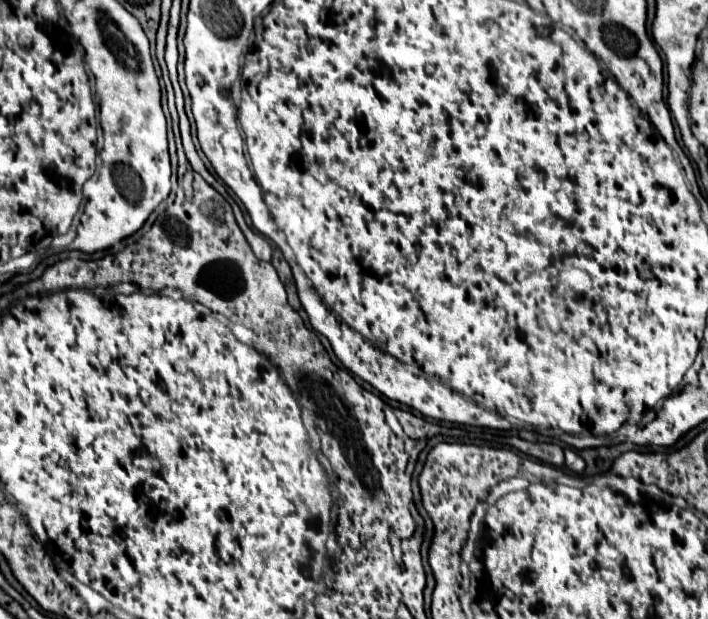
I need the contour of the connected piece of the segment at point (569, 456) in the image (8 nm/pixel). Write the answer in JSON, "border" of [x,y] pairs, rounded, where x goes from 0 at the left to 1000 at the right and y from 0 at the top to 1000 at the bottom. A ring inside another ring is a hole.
{"border":[[[797,725],[797,732],[799,732],[799,754],[808,761],[808,764],[822,764],[825,761],[825,742],[811,729],[811,725]]]}

